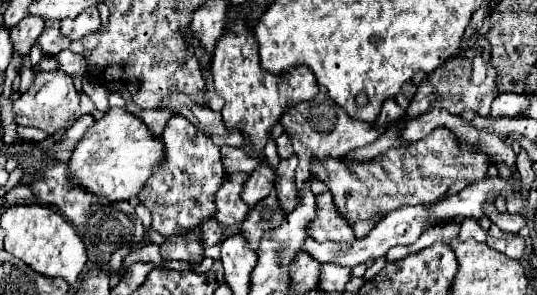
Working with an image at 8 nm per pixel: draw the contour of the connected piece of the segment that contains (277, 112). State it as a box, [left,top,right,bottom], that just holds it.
[211,21,319,153]

